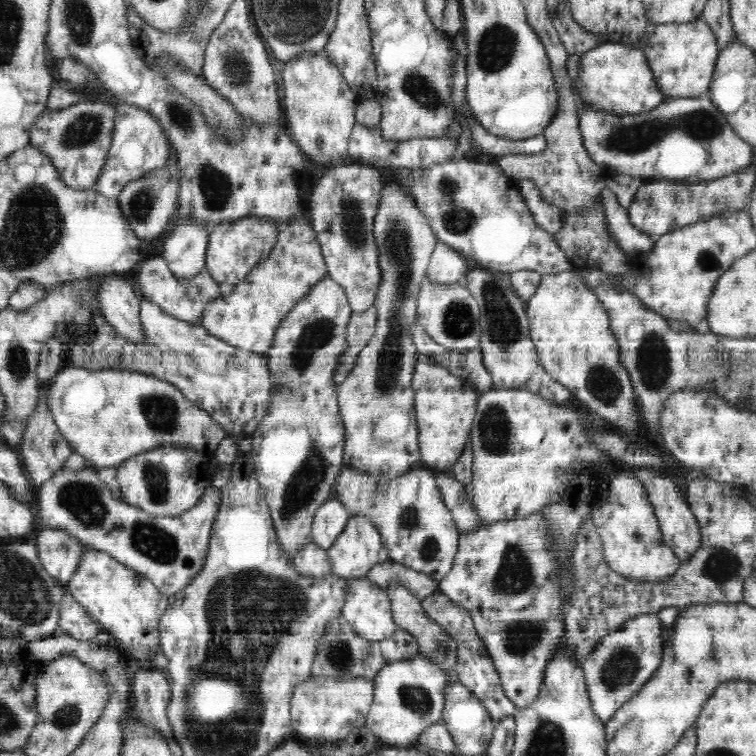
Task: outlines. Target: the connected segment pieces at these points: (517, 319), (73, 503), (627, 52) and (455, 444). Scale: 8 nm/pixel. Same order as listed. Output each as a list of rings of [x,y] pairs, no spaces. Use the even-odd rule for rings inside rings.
[[[479,266],[466,272],[463,281],[477,300],[480,311],[481,339],[479,346],[484,366],[492,377],[492,389],[523,388],[542,396],[550,403],[570,403],[570,390],[552,379],[538,360],[534,341],[530,338],[530,322],[527,318],[525,300],[512,288],[509,273],[490,271]]]
[[[86,466],[79,471],[58,469],[42,483],[36,499],[43,527],[64,529],[83,545],[107,552],[128,568],[146,575],[163,595],[170,597],[186,588],[202,570],[222,493],[218,487],[210,486],[190,510],[179,516],[155,517],[122,499],[115,500],[98,472]]]
[[[606,41],[578,55],[580,72],[575,92],[578,102],[586,103],[588,108],[610,111],[617,115],[633,115],[652,110],[665,101],[664,93],[658,88],[640,45],[626,47],[624,43]]]
[[[417,353],[413,379],[415,392],[414,408],[418,423],[418,442],[421,461],[435,473],[453,468],[470,439],[472,424],[480,393],[470,382],[453,375],[448,369],[432,363],[432,359]]]

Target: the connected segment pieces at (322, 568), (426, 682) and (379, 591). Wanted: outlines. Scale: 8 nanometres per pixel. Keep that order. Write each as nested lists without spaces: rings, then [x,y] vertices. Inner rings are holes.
[[[310,536],[296,555],[293,556],[294,569],[302,575],[321,579],[331,572],[327,551],[312,542]]]
[[[418,654],[412,660],[388,663],[374,680],[374,699],[366,726],[381,745],[412,745],[429,727],[442,721],[445,693],[451,680],[449,674],[439,670],[428,657]]]
[[[366,576],[348,579],[341,615],[356,634],[371,641],[390,638],[398,628],[387,589],[372,584]]]

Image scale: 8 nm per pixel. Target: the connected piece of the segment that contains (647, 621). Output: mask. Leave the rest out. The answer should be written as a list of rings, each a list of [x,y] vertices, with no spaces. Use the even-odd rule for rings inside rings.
[[[657,613],[639,614],[629,618],[620,628],[600,639],[582,668],[586,678],[591,707],[599,720],[611,720],[614,713],[635,696],[658,671],[664,652],[663,624]]]

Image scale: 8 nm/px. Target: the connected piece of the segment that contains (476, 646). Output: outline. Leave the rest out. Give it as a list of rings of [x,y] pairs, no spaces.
[[[440,590],[434,591],[434,594],[423,599],[421,605],[428,620],[439,624],[441,629],[456,641],[457,662],[454,677],[459,684],[466,686],[484,704],[488,715],[495,722],[500,721],[504,717],[514,716],[517,712],[516,705],[506,697],[493,659],[488,654],[482,639],[480,639],[478,634],[475,634],[474,621],[471,614],[455,602],[452,602]]]

